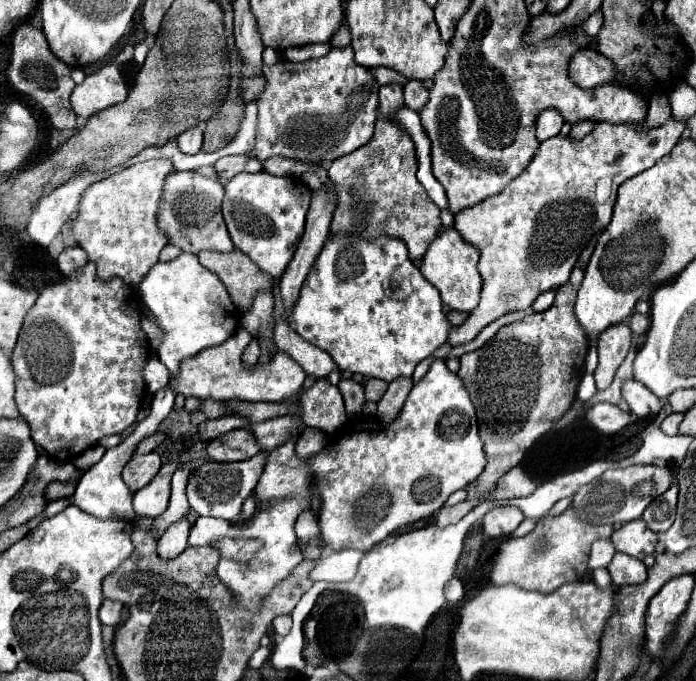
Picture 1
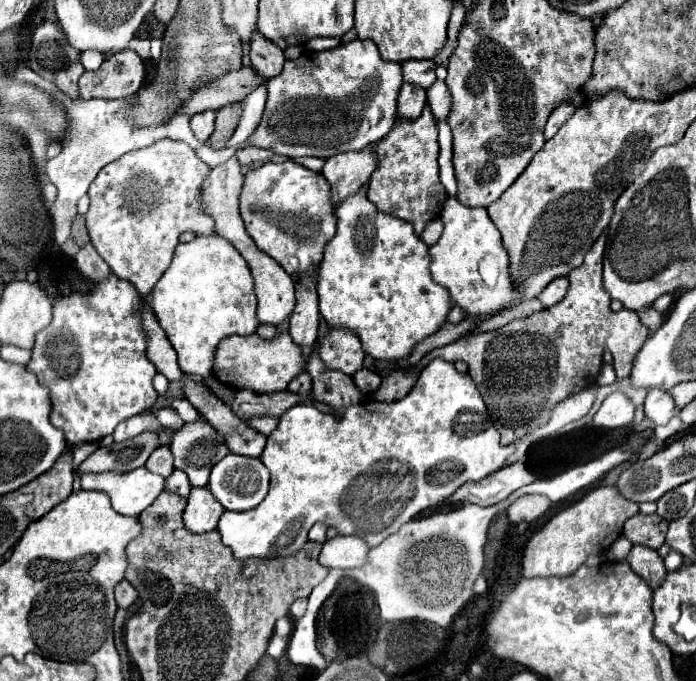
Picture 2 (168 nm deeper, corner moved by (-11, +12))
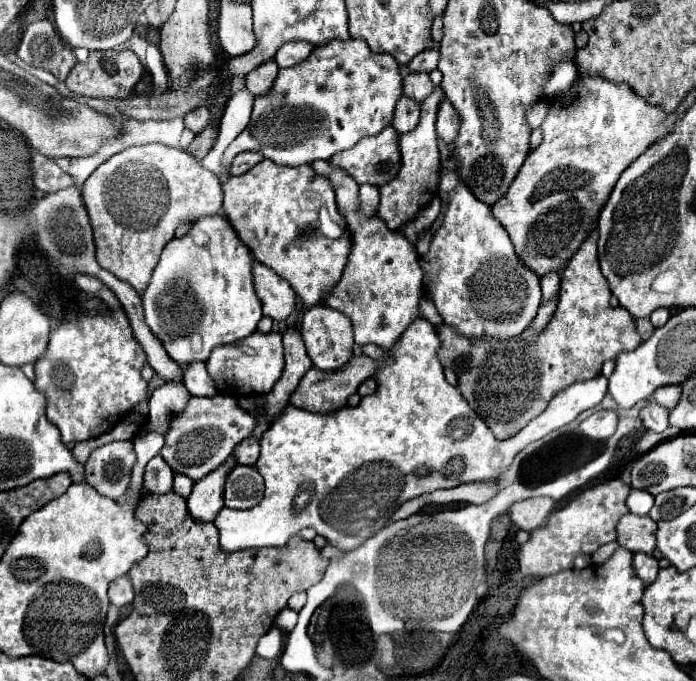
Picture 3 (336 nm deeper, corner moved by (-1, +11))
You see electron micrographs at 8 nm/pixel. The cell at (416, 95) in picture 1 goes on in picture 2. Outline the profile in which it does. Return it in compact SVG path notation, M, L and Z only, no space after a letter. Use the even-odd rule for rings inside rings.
M436 80L434 86L428 88L428 104L430 104L436 120L446 120L448 118L450 106L452 106L452 96L450 96L450 90L448 90L446 82Z

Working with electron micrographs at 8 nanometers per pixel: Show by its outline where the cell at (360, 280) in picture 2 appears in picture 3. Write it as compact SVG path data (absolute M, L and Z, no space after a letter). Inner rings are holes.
M314 161L312 169L330 179L336 191L338 211L346 221L346 229L350 229L348 233L352 241L346 269L342 271L340 281L322 297L322 303L344 313L352 321L354 341L360 347L378 345L382 349L392 349L410 323L422 317L420 299L424 273L418 265L418 255L400 231L388 229L376 215L368 217L362 213L358 185L352 177L348 177L342 169L330 167L328 161Z

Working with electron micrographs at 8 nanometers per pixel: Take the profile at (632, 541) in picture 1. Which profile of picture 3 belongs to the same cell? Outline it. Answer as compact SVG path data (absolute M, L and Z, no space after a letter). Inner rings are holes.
M634 513L624 515L618 525L618 543L632 553L652 553L656 547L656 523L650 517L640 517Z

